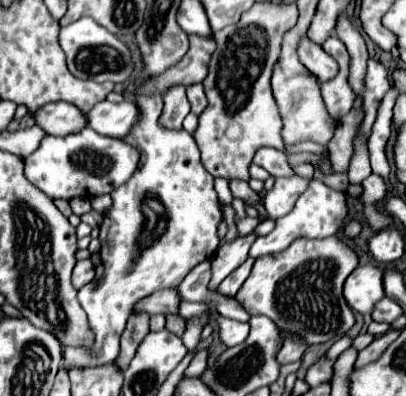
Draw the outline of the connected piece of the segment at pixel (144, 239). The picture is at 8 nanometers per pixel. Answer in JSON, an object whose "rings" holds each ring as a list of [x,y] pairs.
{"rings":[[[141,80],[131,84],[125,90],[125,98],[133,100],[143,116],[123,140],[139,148],[141,164],[127,184],[111,192],[113,206],[109,212],[103,212],[99,234],[101,262],[105,268],[103,278],[79,290],[79,302],[95,332],[95,348],[91,352],[65,348],[63,364],[111,364],[119,356],[119,338],[135,302],[157,290],[175,288],[193,266],[211,258],[219,246],[217,226],[221,222],[221,208],[213,188],[215,178],[203,168],[199,148],[191,134],[159,128],[157,120],[163,110],[163,100],[135,100],[131,96],[139,84]]]}

